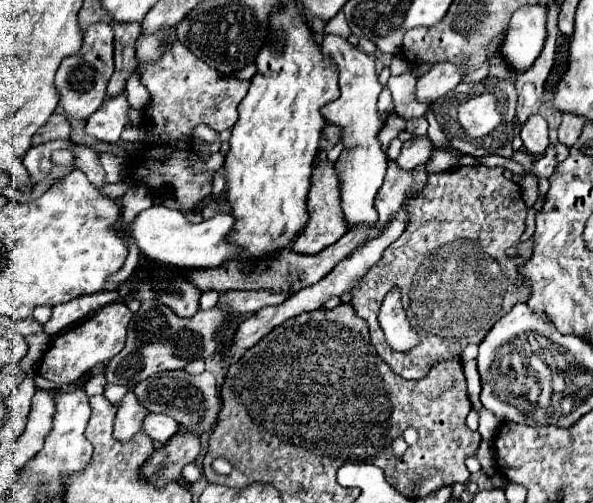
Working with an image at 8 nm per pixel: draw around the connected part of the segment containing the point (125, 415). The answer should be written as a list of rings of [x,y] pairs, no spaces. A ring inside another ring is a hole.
[[[128,391],[114,419],[114,437],[124,443],[130,441],[130,437],[134,437],[140,431],[144,415],[146,415],[146,409],[138,403],[134,393]]]

